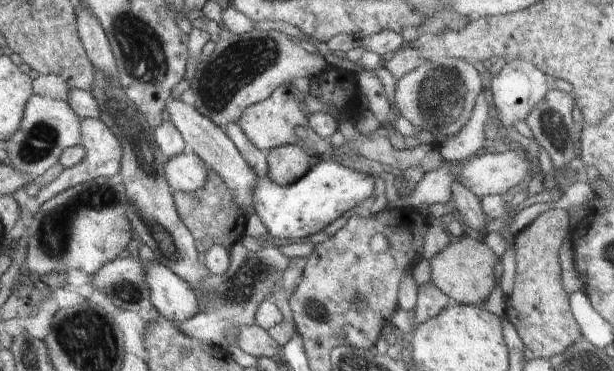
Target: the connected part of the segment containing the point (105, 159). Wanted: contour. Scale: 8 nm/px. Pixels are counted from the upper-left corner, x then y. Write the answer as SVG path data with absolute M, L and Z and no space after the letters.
M82 118L80 127L80 145L84 149L84 156L81 162L77 162L68 168L63 168L60 174L44 185L35 197L36 204L40 207L52 197L59 195L63 190L70 187L81 185L98 177L111 178L119 174L123 148L111 129L109 129L99 118Z

